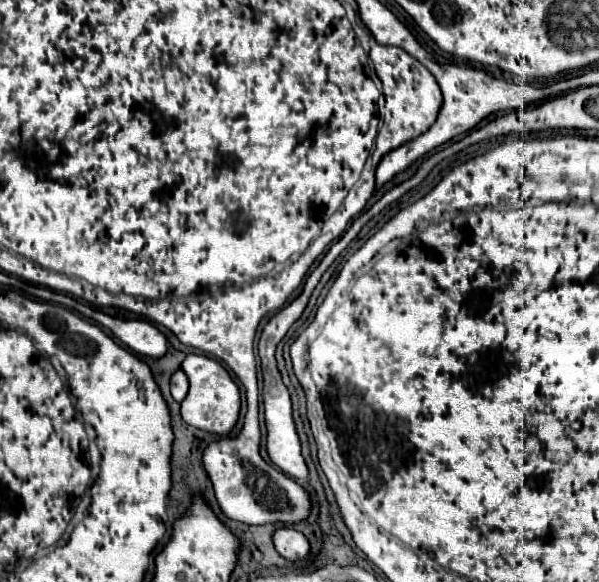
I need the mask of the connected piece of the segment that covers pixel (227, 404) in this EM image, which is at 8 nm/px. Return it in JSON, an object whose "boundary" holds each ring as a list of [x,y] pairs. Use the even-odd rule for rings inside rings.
{"boundary":[[[187,355],[181,369],[185,371],[185,375],[189,377],[189,393],[181,403],[181,417],[187,425],[215,433],[215,435],[225,435],[233,429],[233,425],[237,423],[239,417],[239,387],[235,385],[235,381],[231,379],[231,375],[225,371],[225,367],[221,363],[217,363],[211,357],[205,355]]]}

